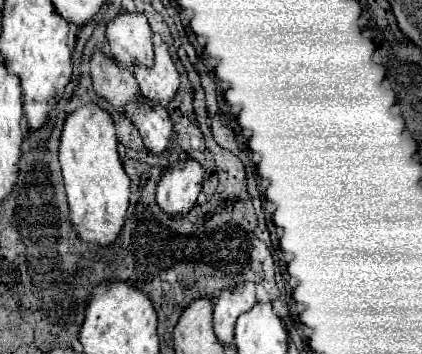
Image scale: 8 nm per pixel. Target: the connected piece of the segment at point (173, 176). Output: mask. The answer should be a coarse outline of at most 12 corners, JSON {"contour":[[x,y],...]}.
{"contour":[[190,158],[162,174],[156,202],[186,216],[202,190],[202,166]]}

